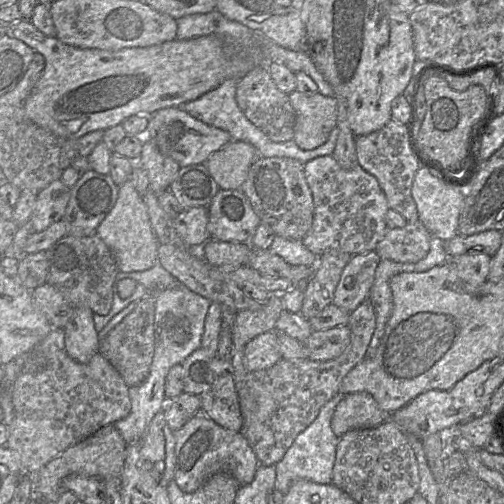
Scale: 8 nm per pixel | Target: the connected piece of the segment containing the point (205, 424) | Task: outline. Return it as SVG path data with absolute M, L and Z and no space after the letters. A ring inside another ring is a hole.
M203 411L191 417L181 428L175 430L174 480L184 492L201 490L206 480L215 473L232 474L241 486L254 479L259 461L241 432L233 432L218 425Z

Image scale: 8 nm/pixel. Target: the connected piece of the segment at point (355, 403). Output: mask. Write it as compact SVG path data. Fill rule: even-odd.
M368 393L345 395L335 408L331 428L337 438L355 429L374 428L385 422L388 415Z

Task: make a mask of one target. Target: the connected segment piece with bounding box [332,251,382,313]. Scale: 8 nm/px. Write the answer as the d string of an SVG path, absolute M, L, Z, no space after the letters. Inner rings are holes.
M375 251L353 255L342 271L332 304L351 313L367 300L381 260Z

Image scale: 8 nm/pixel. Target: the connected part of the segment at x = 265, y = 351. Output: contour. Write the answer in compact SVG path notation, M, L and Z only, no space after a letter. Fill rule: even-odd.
M277 331L260 334L245 345L244 365L249 372L268 369L281 359Z

